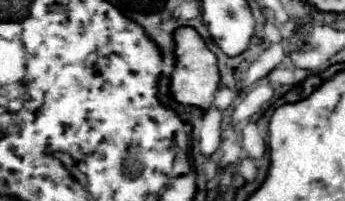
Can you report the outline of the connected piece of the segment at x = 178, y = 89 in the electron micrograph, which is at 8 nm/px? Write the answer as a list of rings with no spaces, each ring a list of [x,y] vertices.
[[[178,27],[172,33],[174,39],[174,67],[170,73],[170,95],[176,103],[180,105],[190,105],[198,107],[204,113],[212,107],[214,103],[214,91],[220,85],[220,75],[216,67],[216,55],[206,47],[204,39],[194,27]]]

